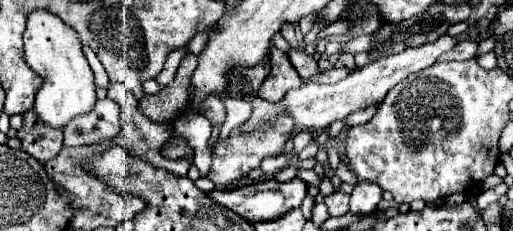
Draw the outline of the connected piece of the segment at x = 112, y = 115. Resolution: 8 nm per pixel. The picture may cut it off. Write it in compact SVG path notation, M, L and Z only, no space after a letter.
M98 100L94 112L72 120L64 128L64 146L96 144L120 132L120 108L112 100Z

